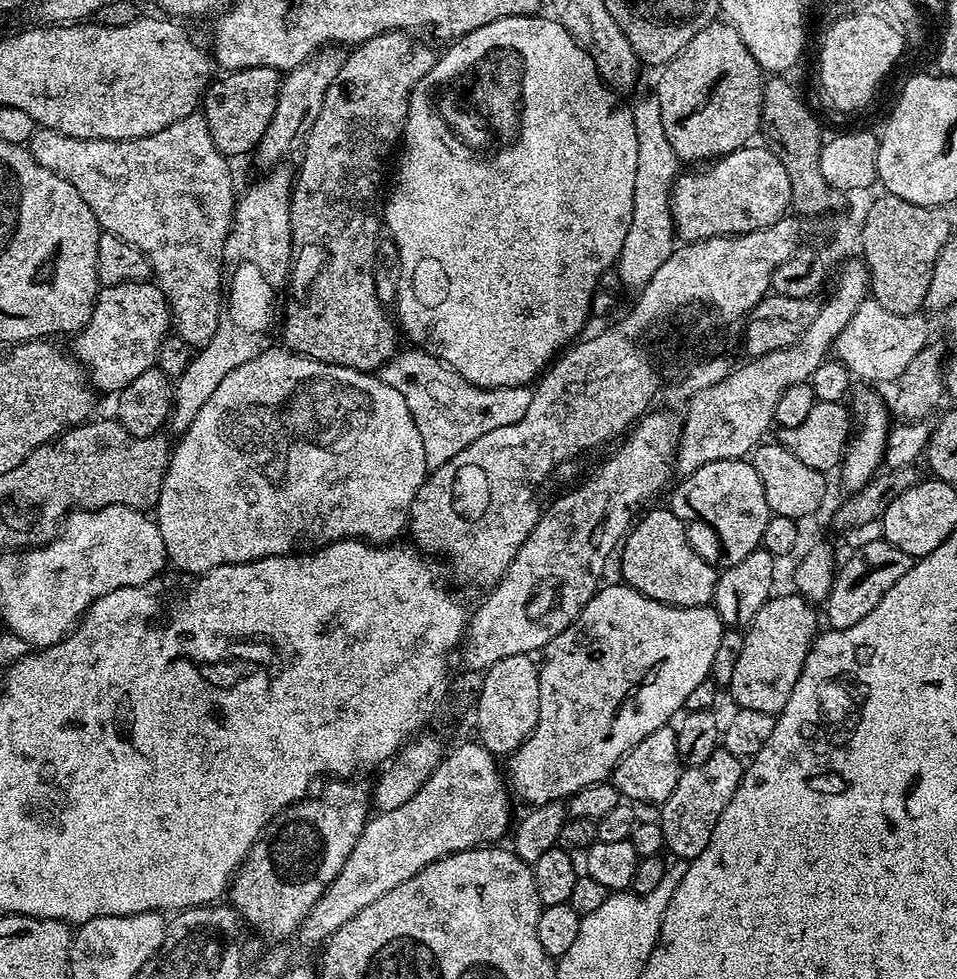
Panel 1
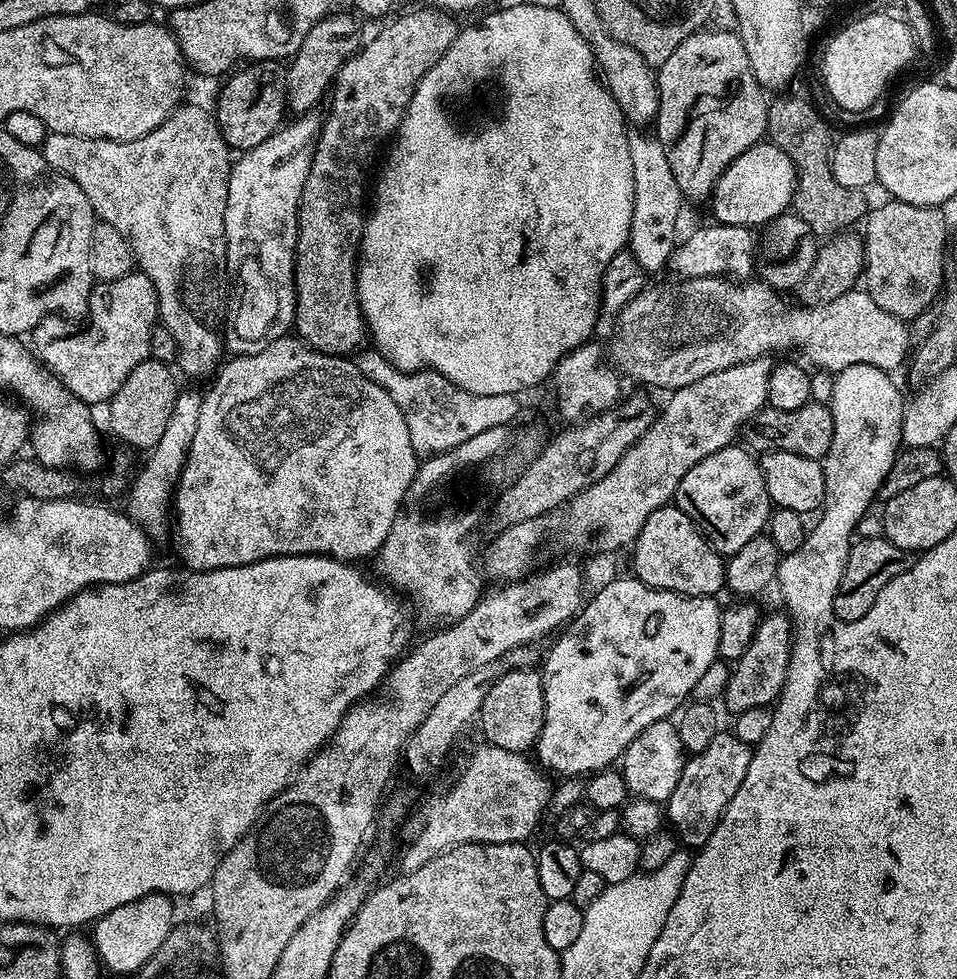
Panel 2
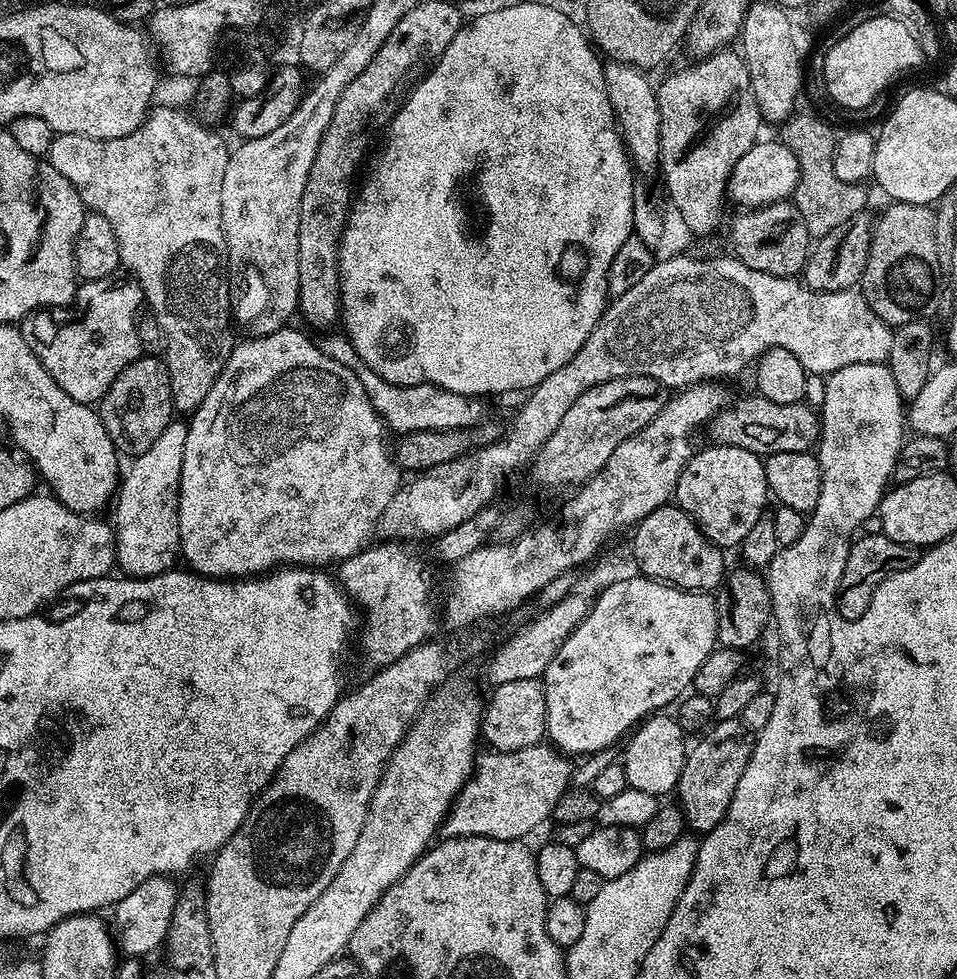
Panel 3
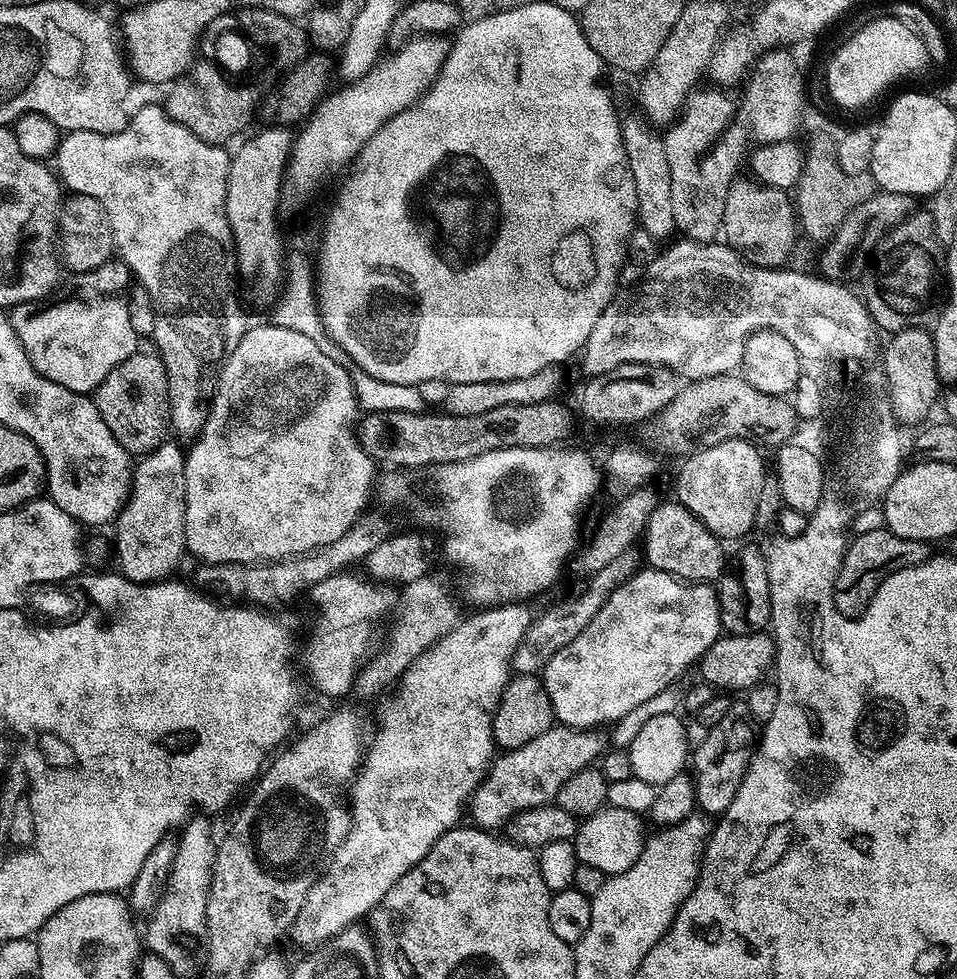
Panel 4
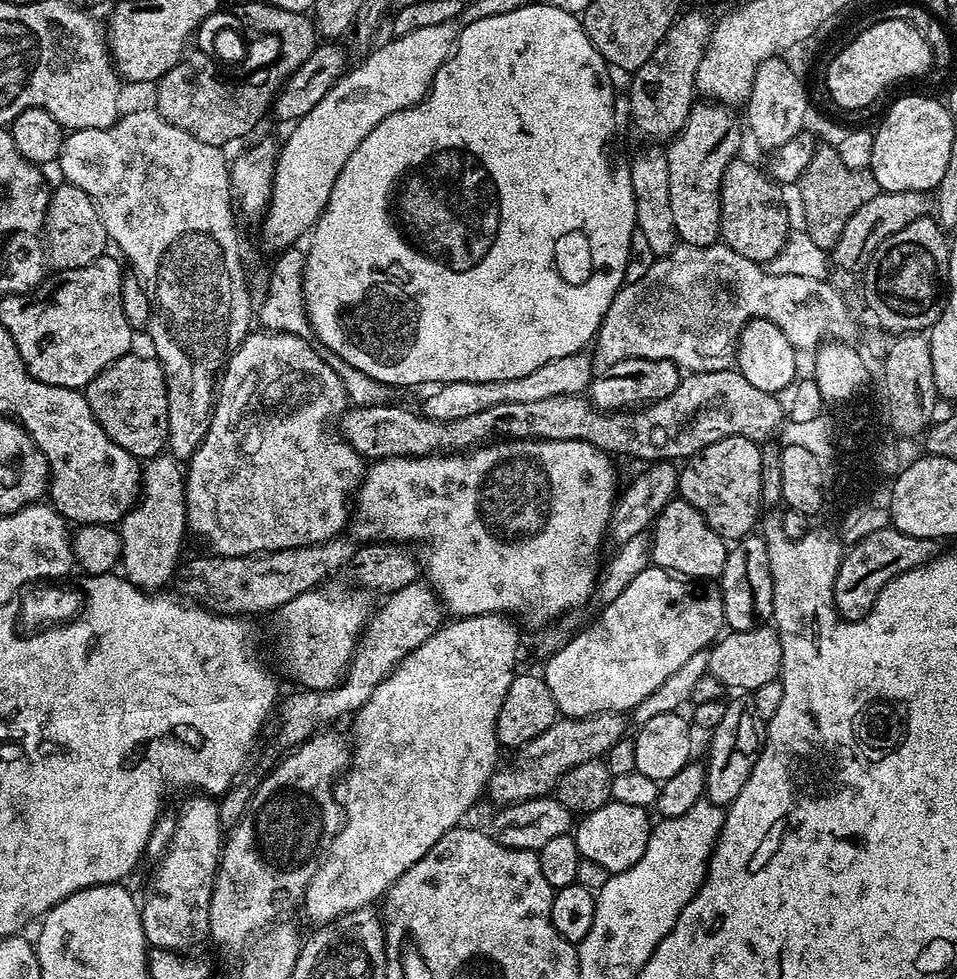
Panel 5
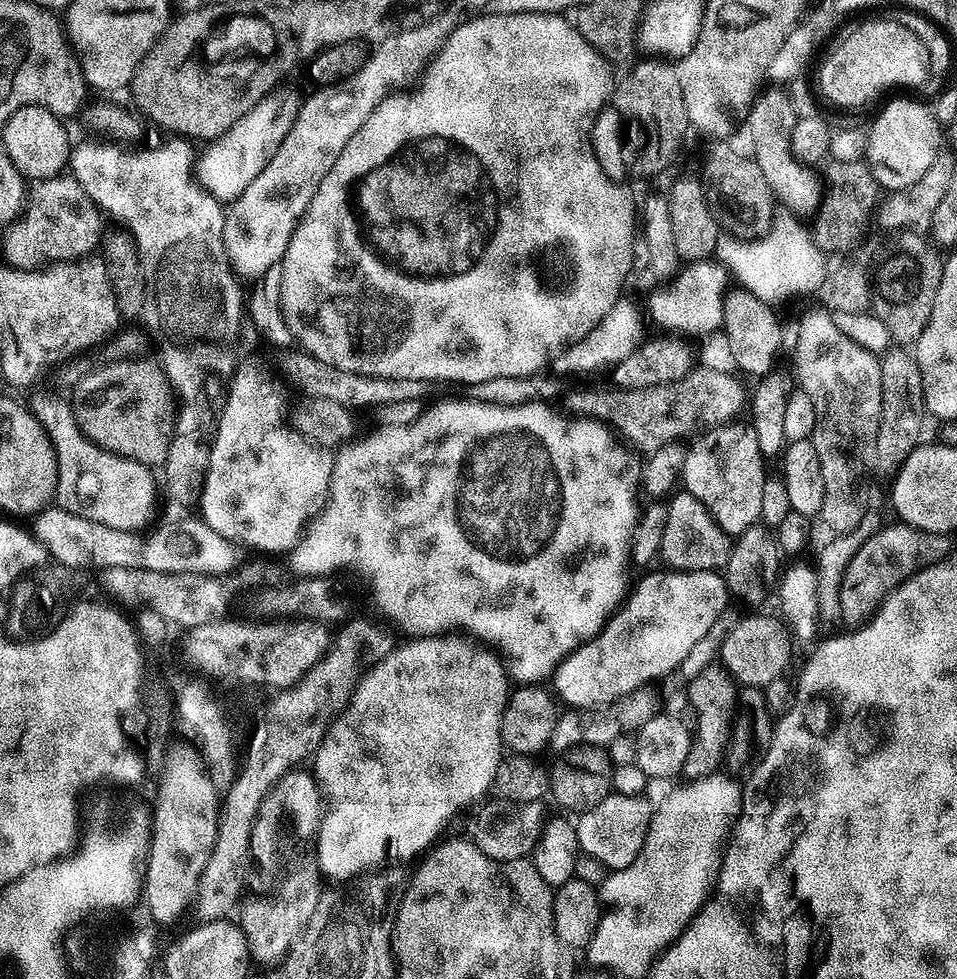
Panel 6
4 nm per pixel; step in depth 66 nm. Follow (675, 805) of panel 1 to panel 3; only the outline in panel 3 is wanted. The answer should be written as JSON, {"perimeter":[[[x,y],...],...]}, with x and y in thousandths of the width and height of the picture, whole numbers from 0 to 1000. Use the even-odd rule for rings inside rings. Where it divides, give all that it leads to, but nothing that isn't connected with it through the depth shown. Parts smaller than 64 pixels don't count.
{"perimeter":[[[770,733],[745,739],[728,756],[731,757],[724,764],[722,761],[718,765],[704,809],[711,812],[708,824],[715,831],[716,843],[724,851],[738,852],[754,840],[767,815],[767,807],[771,807],[771,798],[780,787],[780,778],[784,778],[788,752]]]}

